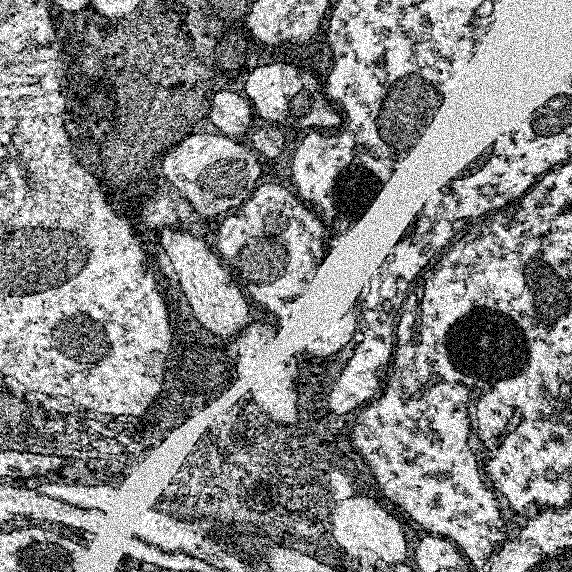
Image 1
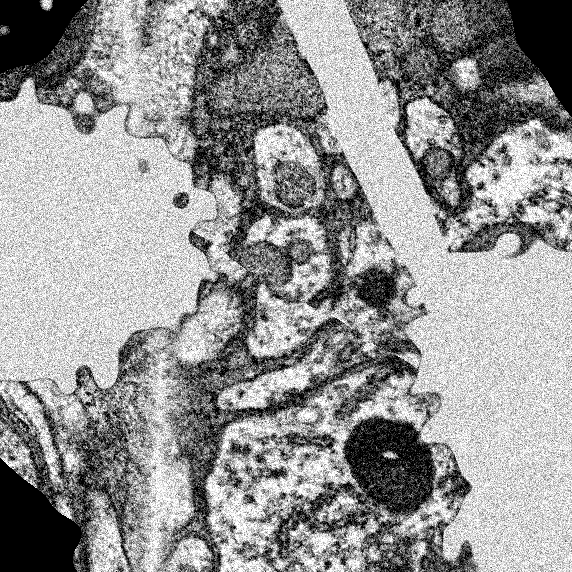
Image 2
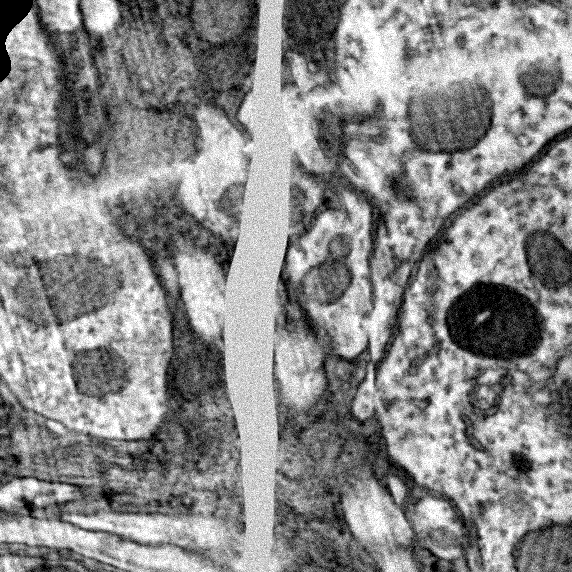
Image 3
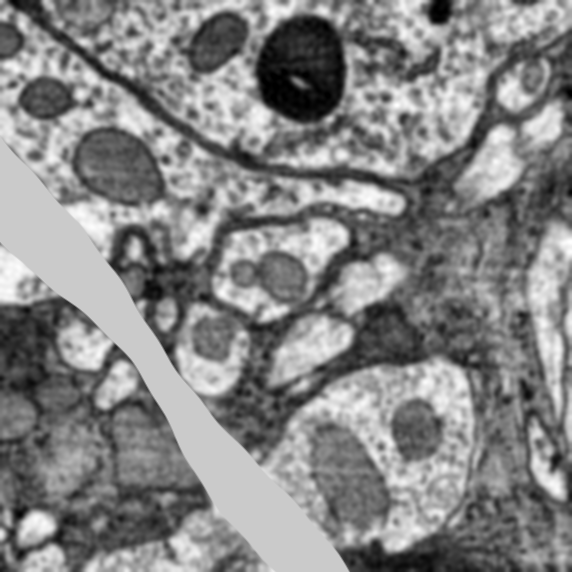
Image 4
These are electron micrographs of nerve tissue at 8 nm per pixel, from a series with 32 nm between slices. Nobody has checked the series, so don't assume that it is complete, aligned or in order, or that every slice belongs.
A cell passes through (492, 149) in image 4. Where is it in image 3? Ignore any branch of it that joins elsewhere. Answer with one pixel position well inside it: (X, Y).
(377, 520)

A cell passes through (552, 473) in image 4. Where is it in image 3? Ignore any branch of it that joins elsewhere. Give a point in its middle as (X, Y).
(21, 492)

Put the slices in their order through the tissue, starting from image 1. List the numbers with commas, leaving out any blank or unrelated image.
1, 2, 3, 4

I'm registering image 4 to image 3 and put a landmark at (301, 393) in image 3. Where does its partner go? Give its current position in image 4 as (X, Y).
(398, 270)

